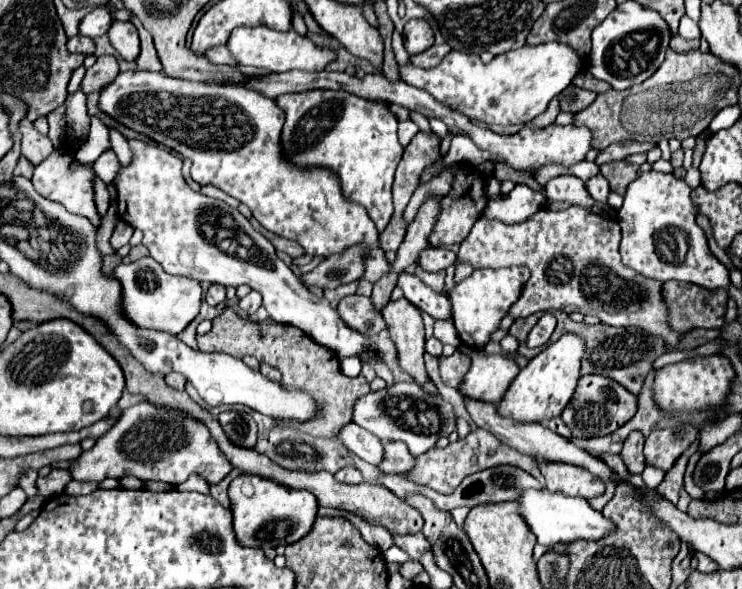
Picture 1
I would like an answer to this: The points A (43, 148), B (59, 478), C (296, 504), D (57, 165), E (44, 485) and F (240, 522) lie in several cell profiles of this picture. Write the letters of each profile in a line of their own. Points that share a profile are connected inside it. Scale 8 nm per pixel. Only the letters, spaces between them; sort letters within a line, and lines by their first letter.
A
B E
C F
D

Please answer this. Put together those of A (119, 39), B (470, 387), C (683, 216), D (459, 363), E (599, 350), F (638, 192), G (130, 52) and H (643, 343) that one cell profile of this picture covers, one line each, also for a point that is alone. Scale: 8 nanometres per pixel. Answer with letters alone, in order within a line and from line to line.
A G
B
C F
D
E H

